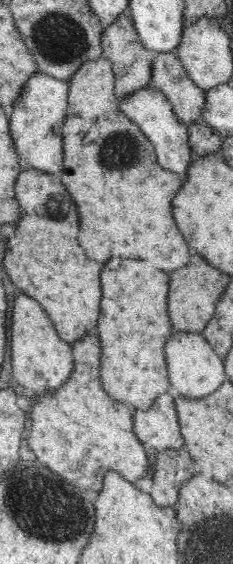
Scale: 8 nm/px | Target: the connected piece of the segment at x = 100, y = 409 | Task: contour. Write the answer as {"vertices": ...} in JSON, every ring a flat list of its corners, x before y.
{"vertices":[[94,335,74,341,71,345,75,363,73,372,61,388,44,394,40,403,34,405,30,415,32,431,26,439,42,463,92,496,103,488,108,471,114,471,135,484,151,470,146,445,135,435,130,409,110,397,103,388,98,361,98,353,102,353,100,347,98,337]]}

